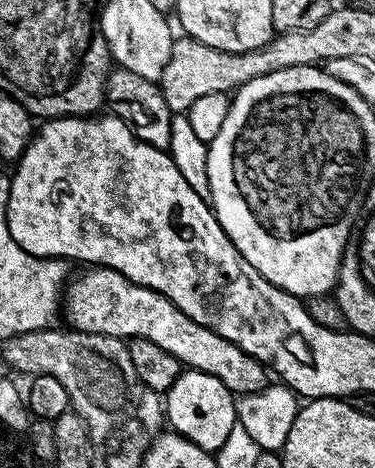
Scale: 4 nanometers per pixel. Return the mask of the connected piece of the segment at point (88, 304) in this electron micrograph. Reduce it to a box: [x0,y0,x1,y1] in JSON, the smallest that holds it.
[64,266,268,396]

